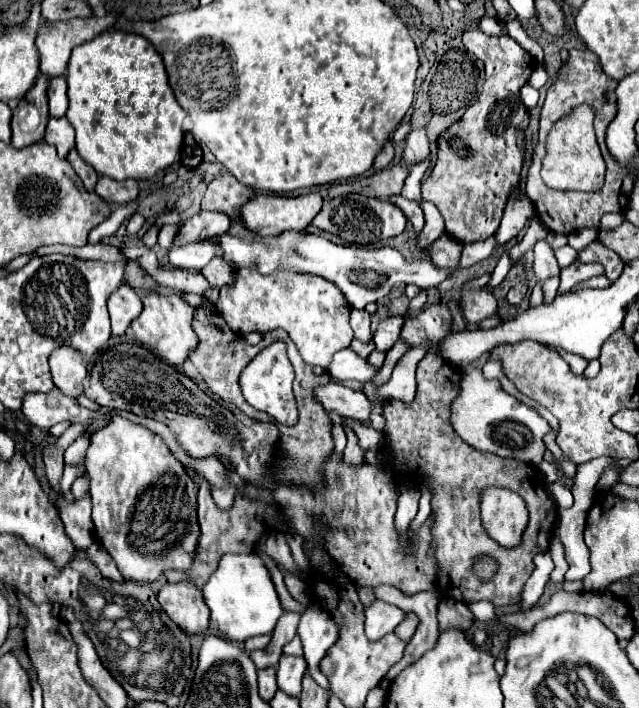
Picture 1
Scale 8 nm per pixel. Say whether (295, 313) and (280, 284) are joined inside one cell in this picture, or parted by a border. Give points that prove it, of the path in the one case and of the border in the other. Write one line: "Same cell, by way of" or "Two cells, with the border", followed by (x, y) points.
Same cell, by way of (283, 299)

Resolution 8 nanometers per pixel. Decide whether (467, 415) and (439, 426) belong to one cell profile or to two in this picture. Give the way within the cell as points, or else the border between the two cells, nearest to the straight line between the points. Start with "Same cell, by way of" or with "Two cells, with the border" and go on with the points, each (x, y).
Two cells, with the border (460, 378), (459, 392), (451, 403), (451, 415), (449, 415), (449, 421), (454, 432), (472, 448), (483, 453), (495, 454), (502, 458)

